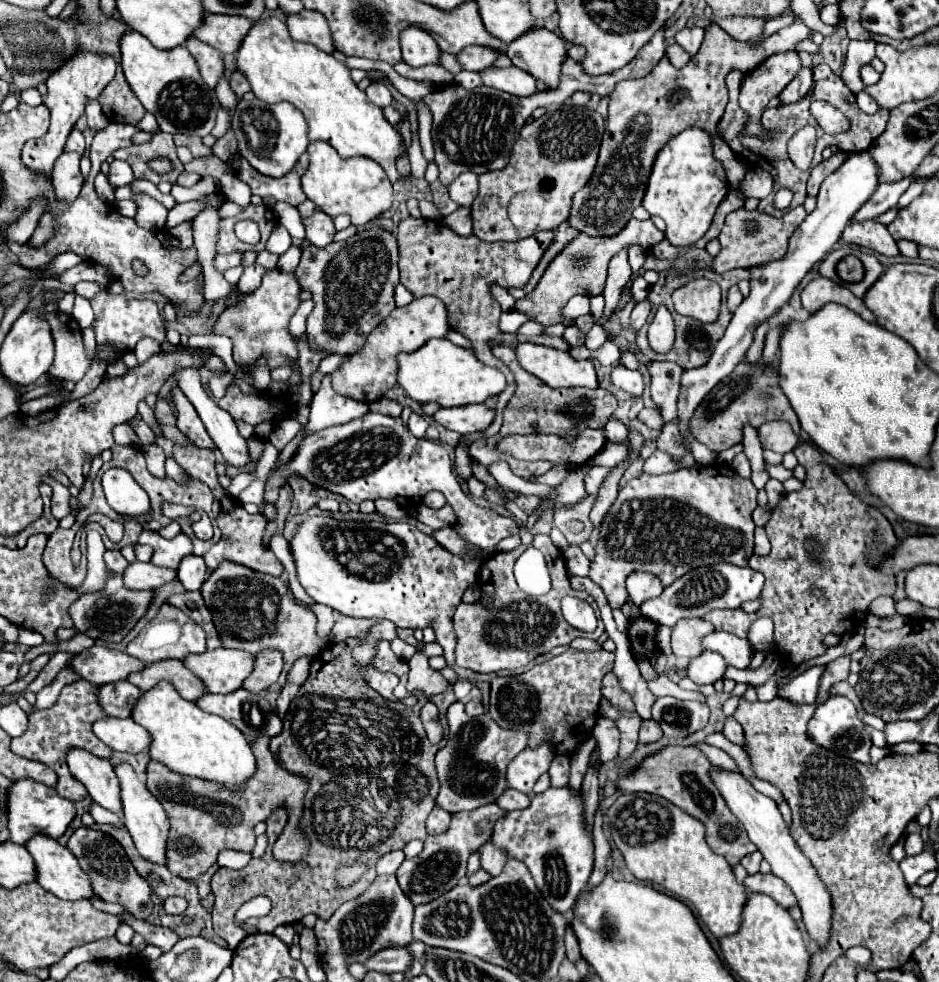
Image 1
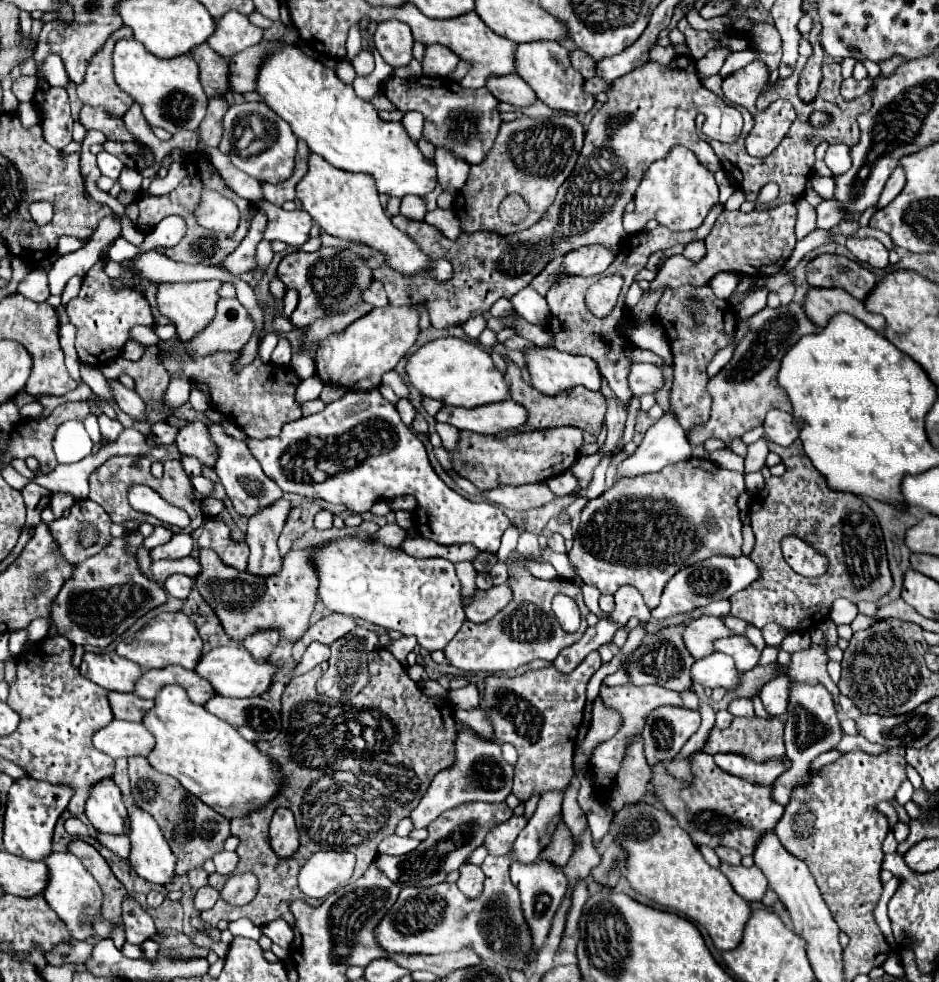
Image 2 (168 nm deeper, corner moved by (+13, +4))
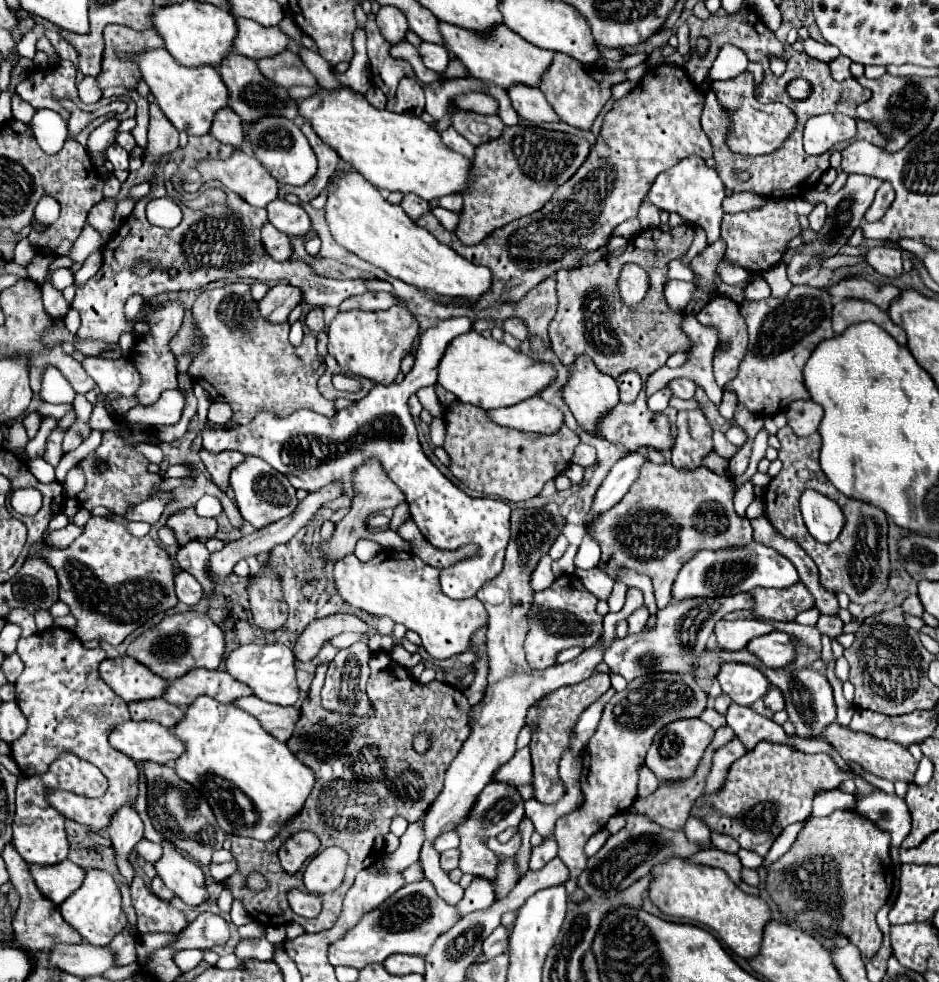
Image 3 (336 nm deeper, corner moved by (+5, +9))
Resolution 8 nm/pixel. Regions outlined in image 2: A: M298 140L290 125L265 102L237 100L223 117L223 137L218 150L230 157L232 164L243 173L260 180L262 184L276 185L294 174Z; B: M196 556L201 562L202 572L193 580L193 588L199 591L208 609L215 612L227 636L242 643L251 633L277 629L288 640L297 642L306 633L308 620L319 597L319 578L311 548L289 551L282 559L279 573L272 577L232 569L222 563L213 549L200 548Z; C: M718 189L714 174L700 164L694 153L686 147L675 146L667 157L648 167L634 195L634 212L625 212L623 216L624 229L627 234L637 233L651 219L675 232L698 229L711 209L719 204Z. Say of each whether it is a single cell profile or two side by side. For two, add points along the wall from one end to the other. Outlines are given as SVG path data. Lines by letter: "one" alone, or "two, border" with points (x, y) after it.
A: one
B: one
C: one

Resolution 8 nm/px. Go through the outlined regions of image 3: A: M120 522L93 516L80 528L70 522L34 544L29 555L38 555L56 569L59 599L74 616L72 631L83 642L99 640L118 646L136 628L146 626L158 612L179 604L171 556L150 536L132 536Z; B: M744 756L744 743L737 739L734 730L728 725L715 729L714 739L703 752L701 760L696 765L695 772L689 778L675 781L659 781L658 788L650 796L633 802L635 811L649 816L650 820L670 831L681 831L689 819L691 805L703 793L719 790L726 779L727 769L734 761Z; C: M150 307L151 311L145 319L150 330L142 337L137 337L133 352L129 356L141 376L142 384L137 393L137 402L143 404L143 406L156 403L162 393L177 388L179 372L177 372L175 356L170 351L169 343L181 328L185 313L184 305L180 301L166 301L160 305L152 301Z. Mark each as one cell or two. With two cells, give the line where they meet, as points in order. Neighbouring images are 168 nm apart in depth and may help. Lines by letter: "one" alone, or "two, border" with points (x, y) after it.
A: two, border (83, 528), (79, 536), (62, 549), (47, 548), (42, 543), (43, 541)
B: two, border (736, 739), (731, 739), (713, 754), (705, 780), (704, 792)
C: one

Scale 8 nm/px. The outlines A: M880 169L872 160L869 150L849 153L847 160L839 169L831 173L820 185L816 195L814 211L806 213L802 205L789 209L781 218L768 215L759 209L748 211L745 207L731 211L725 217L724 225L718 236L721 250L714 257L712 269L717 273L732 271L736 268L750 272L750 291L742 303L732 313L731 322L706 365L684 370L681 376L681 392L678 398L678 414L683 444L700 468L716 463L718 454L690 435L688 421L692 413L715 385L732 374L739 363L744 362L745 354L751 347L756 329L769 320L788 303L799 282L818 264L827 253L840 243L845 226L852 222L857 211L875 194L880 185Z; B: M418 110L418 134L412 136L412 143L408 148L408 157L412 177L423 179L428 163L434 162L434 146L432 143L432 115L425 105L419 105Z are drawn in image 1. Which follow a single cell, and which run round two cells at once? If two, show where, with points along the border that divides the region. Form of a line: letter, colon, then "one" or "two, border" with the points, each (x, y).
A: two, border (808, 213), (789, 235), (786, 253), (780, 259), (757, 264), (747, 269)
B: two, border (418, 134), (417, 142), (420, 151), (428, 162)

